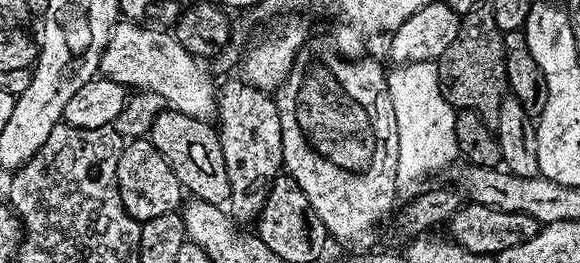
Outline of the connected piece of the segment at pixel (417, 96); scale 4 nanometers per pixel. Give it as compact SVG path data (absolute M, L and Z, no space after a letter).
M433 60L391 67L386 73L386 89L390 95L388 107L396 118L398 135L397 195L413 198L423 191L426 176L459 159L454 121L456 109L444 98L444 94L440 94L438 65Z

